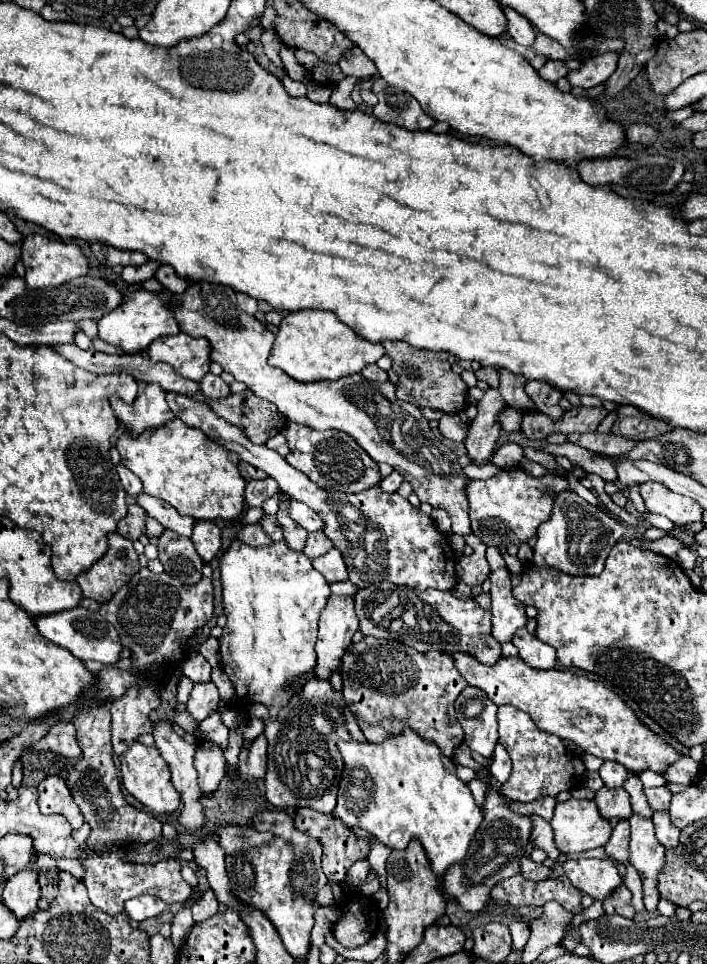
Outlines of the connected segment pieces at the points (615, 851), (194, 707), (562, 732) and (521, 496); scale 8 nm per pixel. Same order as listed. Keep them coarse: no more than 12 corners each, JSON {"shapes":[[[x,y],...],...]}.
{"shapes":[[[629,820],[615,826],[605,854],[629,862]],[[213,682],[193,686],[187,712],[203,722],[219,706]],[[451,656],[469,686],[635,774],[681,758],[587,676]],[[509,468],[467,488],[485,546],[525,544],[549,520],[557,474]]]}

